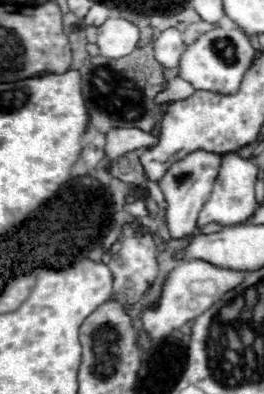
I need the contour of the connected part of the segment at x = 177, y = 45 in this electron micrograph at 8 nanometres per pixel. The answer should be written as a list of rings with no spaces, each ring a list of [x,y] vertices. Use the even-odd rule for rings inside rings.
[[[168,28],[156,38],[154,56],[164,68],[176,68],[184,48],[186,48],[186,44],[184,44],[182,32],[176,28]]]

